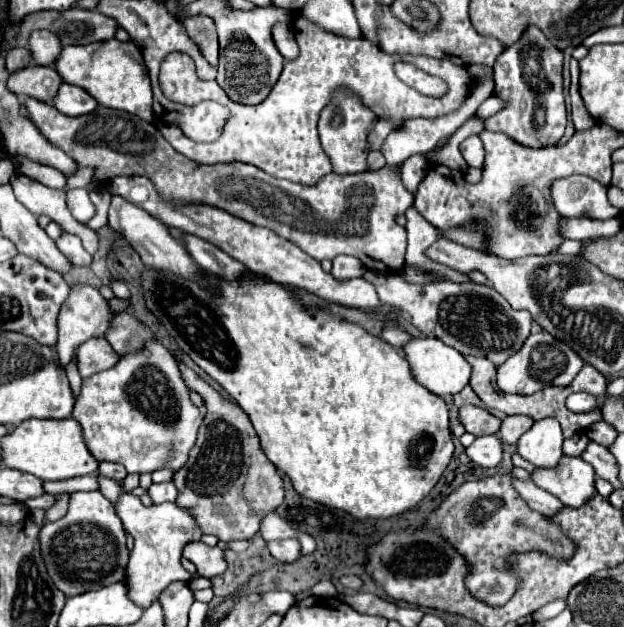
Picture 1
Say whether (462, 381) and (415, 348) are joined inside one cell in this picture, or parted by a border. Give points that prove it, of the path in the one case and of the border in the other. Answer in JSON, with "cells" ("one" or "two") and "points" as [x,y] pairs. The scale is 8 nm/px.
{"cells":"one","points":[[434,362]]}

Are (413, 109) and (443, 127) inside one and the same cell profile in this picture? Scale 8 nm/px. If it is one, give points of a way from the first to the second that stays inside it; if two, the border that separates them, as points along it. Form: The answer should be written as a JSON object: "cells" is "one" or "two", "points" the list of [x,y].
{"cells":"two","points":[[394,129],[400,129],[405,122],[416,117],[440,118],[456,112],[465,103],[470,91],[472,91],[473,81]]}

